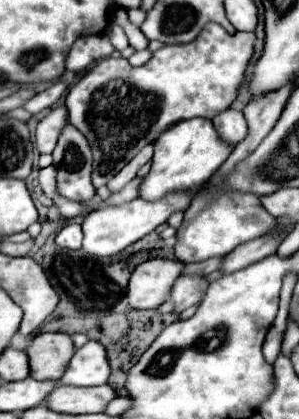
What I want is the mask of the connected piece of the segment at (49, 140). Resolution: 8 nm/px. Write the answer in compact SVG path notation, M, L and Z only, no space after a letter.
M66 107L52 109L38 125L36 125L36 147L40 153L52 153L58 141L62 127L68 121Z

